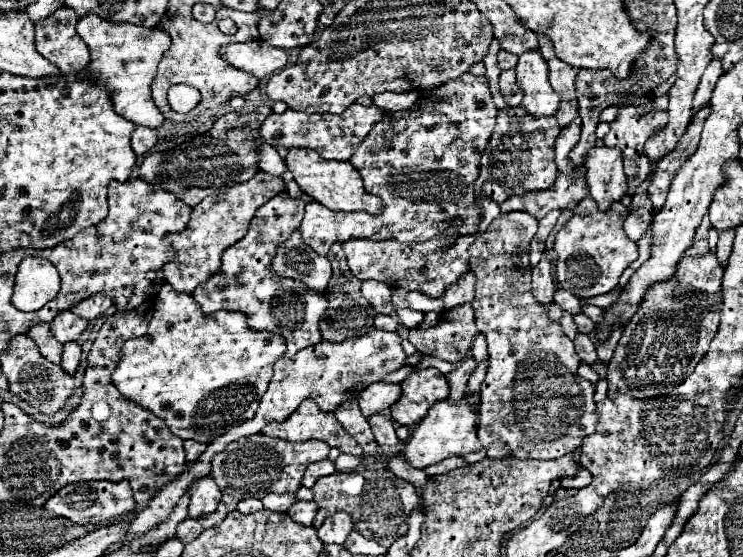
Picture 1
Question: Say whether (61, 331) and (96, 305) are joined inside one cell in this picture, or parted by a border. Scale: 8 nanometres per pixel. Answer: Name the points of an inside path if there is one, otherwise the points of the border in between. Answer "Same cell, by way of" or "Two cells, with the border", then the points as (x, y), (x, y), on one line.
Two cells, with the border (70, 310), (79, 318), (89, 321)

